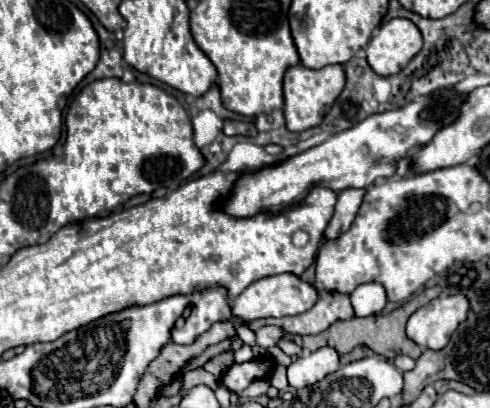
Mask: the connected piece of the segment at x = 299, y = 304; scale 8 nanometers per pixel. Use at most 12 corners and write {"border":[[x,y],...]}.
{"border":[[294,273],[254,281],[232,301],[240,323],[300,315],[316,287]]}

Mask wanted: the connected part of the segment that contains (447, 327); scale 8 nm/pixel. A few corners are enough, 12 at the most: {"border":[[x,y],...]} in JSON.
{"border":[[462,293],[440,295],[410,315],[406,335],[442,349],[468,311]]}

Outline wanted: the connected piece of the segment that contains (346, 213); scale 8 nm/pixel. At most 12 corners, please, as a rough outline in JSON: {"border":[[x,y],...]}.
{"border":[[344,189],[326,229],[336,239],[352,225],[366,189]]}

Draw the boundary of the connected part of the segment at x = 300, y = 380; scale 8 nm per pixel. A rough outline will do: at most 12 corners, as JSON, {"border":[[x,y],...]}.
{"border":[[336,349],[296,357],[288,365],[294,389],[310,387],[340,369]]}

